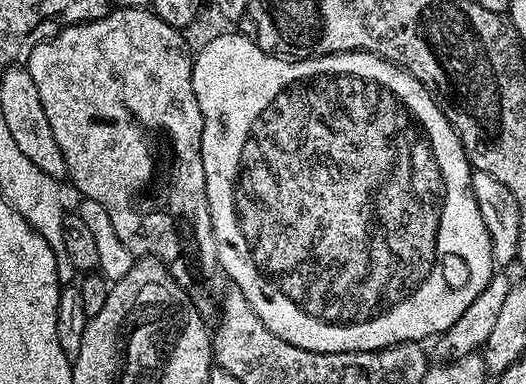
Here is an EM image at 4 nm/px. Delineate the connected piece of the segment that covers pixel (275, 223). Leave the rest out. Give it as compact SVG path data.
M232 30L213 37L199 53L194 53L191 73L193 94L197 94L203 115L200 154L219 267L222 275L245 294L257 318L265 322L274 336L293 346L322 353L372 352L378 348L391 348L394 344L427 342L457 323L473 298L489 286L497 265L489 230L485 230L481 210L477 210L473 198L471 163L435 97L405 69L398 68L376 52L338 52L306 58L272 56L270 52L263 52L252 37Z

